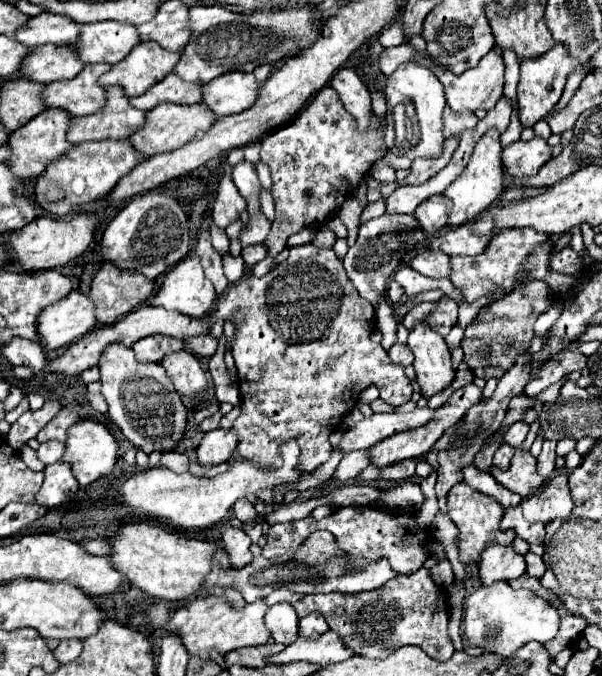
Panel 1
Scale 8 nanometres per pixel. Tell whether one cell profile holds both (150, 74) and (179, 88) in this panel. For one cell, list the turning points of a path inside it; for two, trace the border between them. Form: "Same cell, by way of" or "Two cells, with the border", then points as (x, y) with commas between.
Two cells, with the border (130, 98), (140, 97), (143, 93), (148, 92), (150, 88), (153, 88), (153, 85), (164, 80), (169, 73), (174, 72)

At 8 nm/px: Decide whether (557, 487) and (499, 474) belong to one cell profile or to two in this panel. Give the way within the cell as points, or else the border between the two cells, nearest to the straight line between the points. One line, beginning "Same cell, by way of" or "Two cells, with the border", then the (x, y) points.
Two cells, with the border (522, 498), (530, 497), (530, 495), (540, 491), (541, 487), (546, 485), (551, 477)

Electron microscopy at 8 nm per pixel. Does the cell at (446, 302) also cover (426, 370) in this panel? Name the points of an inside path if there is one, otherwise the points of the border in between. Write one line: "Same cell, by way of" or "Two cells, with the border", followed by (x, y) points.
Two cells, with the border (424, 320), (427, 320), (429, 322), (429, 325), (432, 326), (434, 330), (438, 330), (440, 334), (445, 338)

